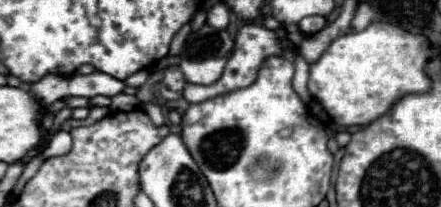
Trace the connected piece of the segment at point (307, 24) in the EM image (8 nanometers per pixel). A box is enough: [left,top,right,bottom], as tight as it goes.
[300,17,326,35]

